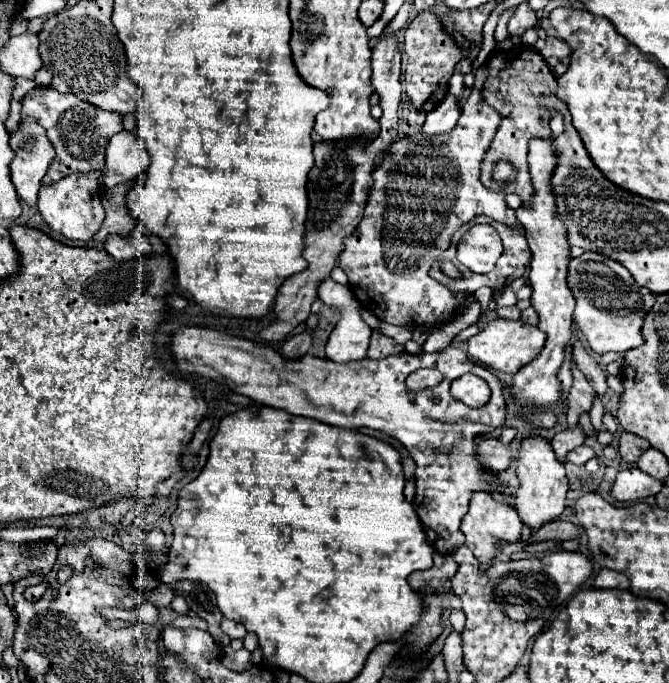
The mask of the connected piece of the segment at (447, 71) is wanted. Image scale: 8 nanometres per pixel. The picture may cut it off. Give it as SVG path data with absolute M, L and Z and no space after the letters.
M419 13L405 31L405 53L407 53L407 69L405 69L405 93L413 101L419 111L431 111L441 99L447 95L447 83L453 75L455 65L461 61L461 51L455 41L443 31L441 21L431 13Z

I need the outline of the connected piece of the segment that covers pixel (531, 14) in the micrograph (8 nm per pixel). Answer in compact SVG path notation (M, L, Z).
M525 1L525 3L521 3L521 5L517 7L515 15L511 17L511 21L509 21L509 33L515 35L515 37L521 37L527 29L537 27L537 23L539 23L537 11L533 11L533 9L529 7L529 3Z

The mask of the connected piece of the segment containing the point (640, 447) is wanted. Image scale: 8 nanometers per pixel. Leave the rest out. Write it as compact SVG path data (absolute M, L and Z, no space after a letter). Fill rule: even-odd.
M621 431L621 435L619 435L619 453L621 453L621 459L625 463L631 463L633 465L639 459L639 455L645 449L649 449L649 447L651 445L649 445L647 439L637 437L637 435L629 433L629 431Z

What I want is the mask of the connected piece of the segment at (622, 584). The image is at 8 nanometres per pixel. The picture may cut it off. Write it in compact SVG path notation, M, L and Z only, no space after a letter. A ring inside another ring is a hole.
M601 569L593 583L597 589L629 589L629 579L613 569Z

